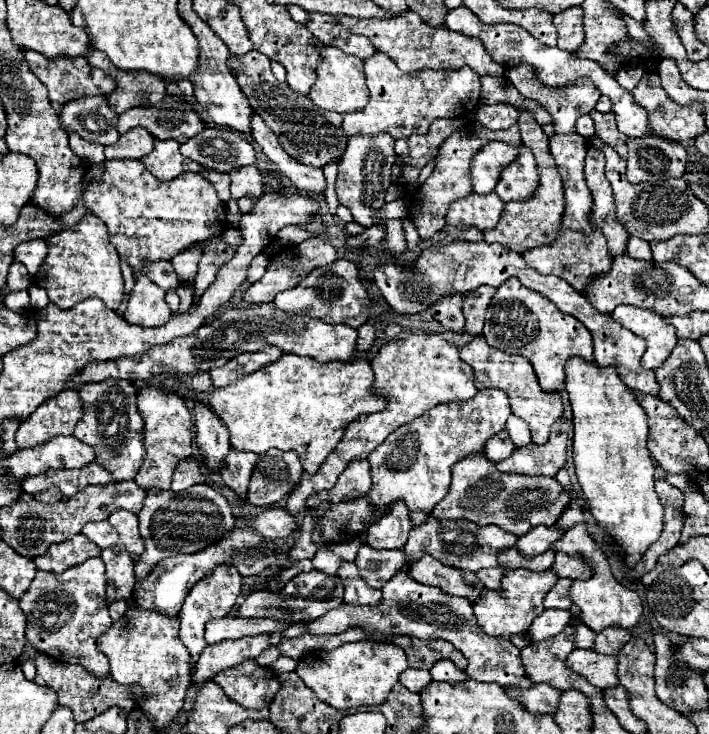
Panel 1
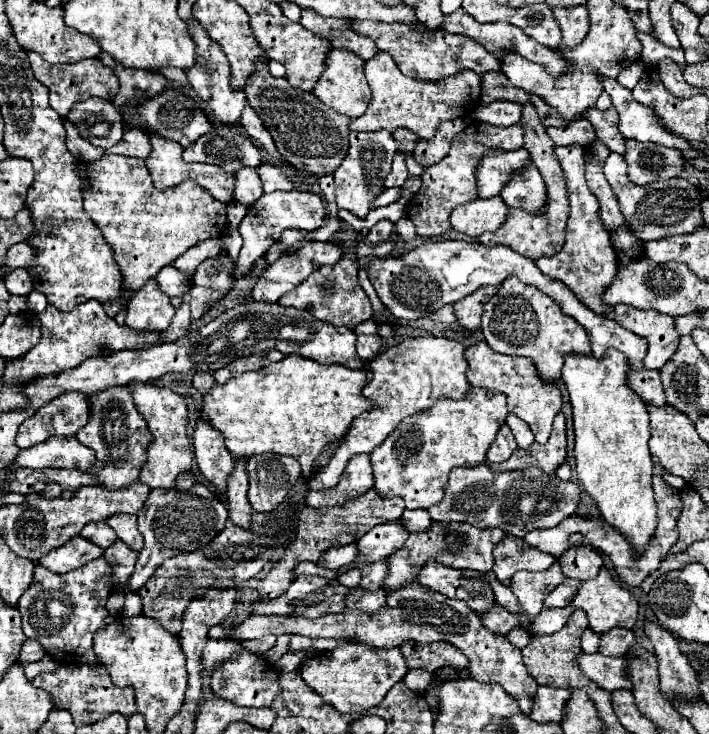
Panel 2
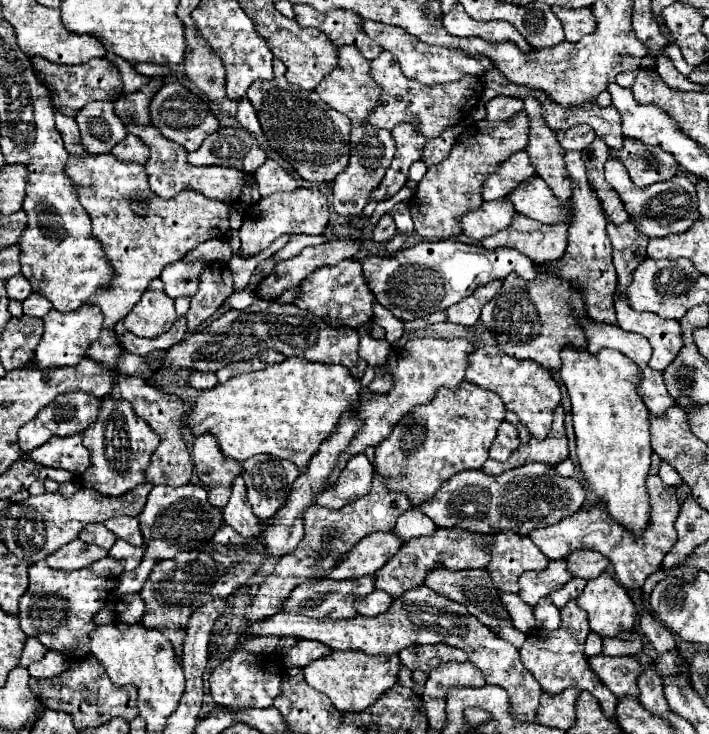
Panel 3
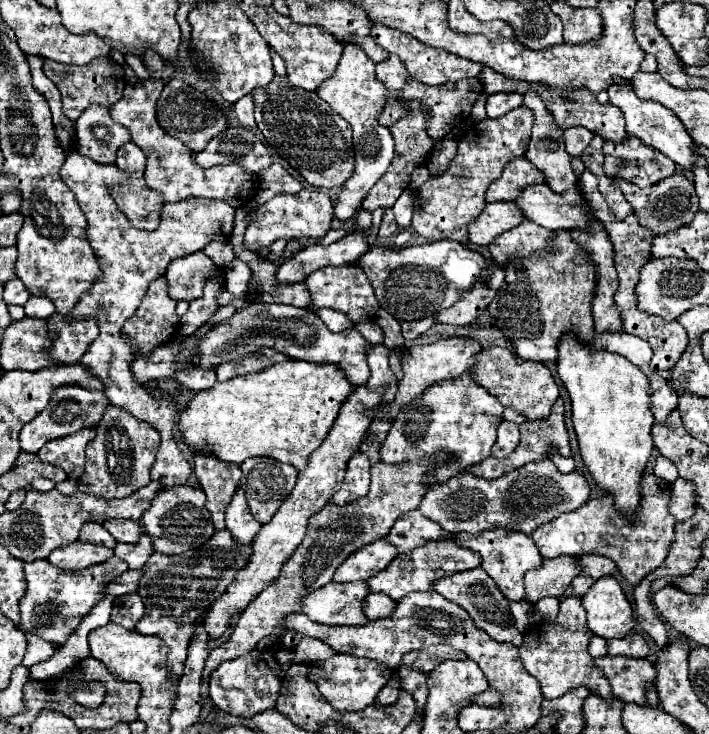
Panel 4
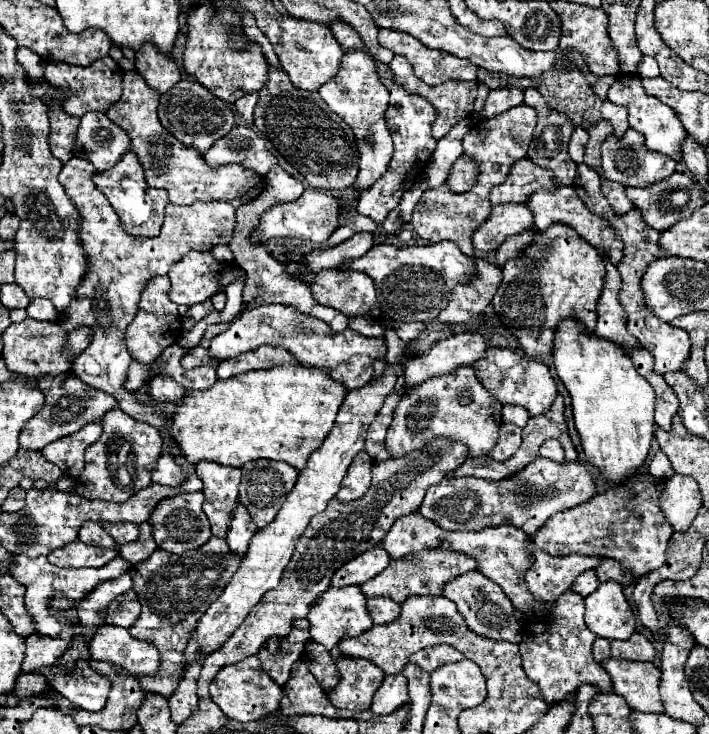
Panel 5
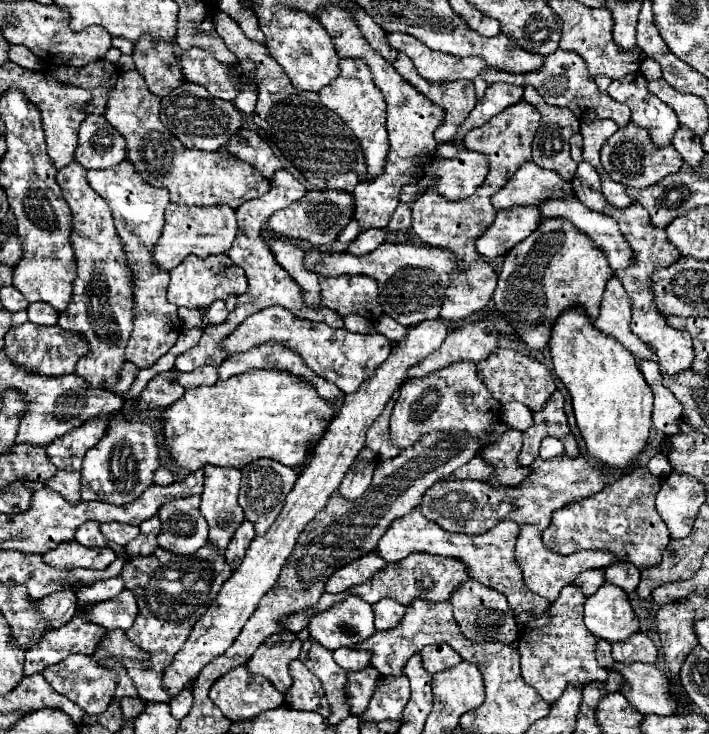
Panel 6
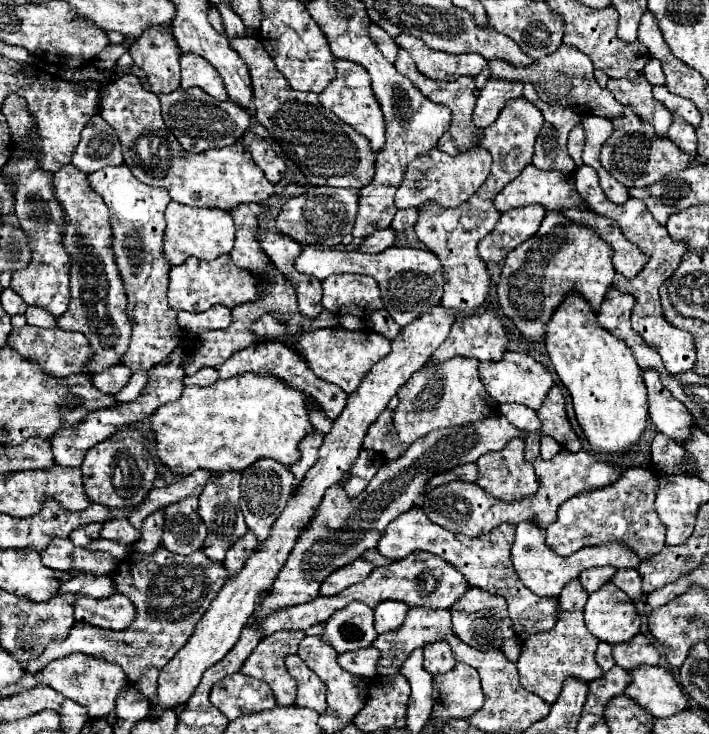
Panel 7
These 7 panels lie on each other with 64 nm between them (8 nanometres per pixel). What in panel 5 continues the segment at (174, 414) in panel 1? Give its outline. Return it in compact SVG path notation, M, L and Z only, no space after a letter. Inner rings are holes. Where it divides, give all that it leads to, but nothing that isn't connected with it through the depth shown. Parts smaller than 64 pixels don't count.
M74 156L62 166L58 176L58 182L64 186L68 198L80 212L82 222L78 230L78 240L88 260L88 272L84 276L84 282L80 282L80 288L76 288L76 298L70 302L66 312L60 314L58 322L66 330L78 326L92 328L92 344L82 352L82 356L78 356L78 360L74 360L74 376L78 376L84 384L92 388L112 394L118 400L118 406L128 416L140 422L148 422L158 430L166 430L166 416L156 406L138 404L136 394L124 390L122 386L126 380L128 364L132 362L124 340L126 328L134 320L140 294L152 276L168 274L170 266L182 260L184 254L188 254L190 250L208 252L218 244L230 244L236 224L234 208L228 202L194 202L190 206L168 204L160 236L136 240L122 230L120 220L112 210L108 198L94 186L94 172L96 170L92 168L92 164L88 164L88 160L80 160ZM162 454L154 472L152 472L152 482L160 482L164 486L178 486L186 478L184 470L174 462L170 454Z

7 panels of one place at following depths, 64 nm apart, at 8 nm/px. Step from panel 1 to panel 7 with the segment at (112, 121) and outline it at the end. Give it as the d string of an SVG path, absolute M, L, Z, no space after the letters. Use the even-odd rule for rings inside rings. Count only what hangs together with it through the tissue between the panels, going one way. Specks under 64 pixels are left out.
M94 116L82 130L80 144L74 150L72 164L84 174L98 172L106 166L122 164L122 148L116 132L108 126L106 120Z

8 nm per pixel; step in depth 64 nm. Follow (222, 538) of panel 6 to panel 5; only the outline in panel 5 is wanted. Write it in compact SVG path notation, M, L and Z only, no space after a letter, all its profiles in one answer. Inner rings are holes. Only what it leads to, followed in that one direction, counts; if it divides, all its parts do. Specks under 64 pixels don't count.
M212 462L196 464L196 472L204 482L204 514L210 520L212 536L226 538L228 522L232 522L232 512L238 504L238 484L240 468L220 466Z

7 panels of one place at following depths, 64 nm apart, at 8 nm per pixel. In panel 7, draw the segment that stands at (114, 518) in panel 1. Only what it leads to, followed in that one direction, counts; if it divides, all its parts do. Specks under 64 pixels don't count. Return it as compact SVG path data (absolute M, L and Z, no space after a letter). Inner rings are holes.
M116 518L116 520L104 522L100 538L116 540L116 542L130 546L130 544L134 544L134 540L140 540L140 530L136 530L126 518Z

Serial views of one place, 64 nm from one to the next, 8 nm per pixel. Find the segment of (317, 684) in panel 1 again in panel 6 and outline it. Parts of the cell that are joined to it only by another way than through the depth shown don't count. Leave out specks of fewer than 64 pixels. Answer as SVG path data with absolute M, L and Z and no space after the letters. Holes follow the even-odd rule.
M368 666L360 672L348 672L348 704L352 706L352 714L362 714L368 708L370 696L376 688L376 678L380 674L376 674L376 668Z

